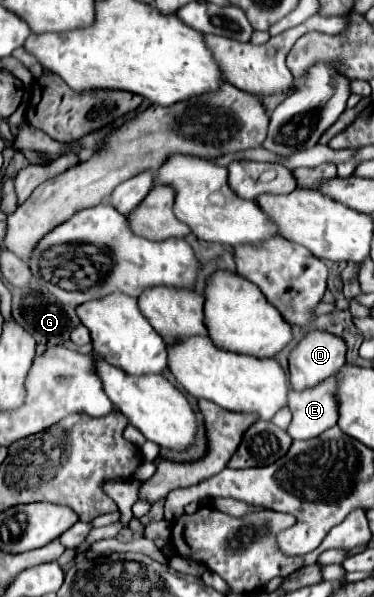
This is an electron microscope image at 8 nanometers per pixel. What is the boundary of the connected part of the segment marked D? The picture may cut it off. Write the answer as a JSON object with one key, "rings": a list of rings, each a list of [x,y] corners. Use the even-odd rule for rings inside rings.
{"rings":[[[309,330],[289,356],[293,390],[305,390],[337,374],[345,364],[345,342],[321,330]]]}

